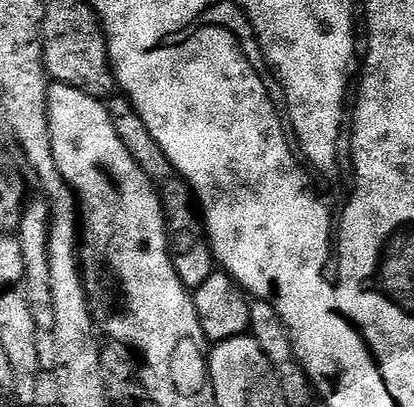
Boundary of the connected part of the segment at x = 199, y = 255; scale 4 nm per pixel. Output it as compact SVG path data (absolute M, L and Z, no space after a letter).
M114 94L108 97L107 107L111 114L111 122L115 126L115 134L123 138L123 146L127 146L127 154L135 158L137 165L147 174L147 178L161 193L161 203L165 206L165 229L169 231L169 257L175 266L175 274L179 274L179 282L190 290L196 290L211 278L215 271L213 247L209 245L209 237L198 209L195 207L194 197L188 184L178 179L173 164L163 154L159 142L155 142L151 130L147 130L143 118L135 110L129 97L124 94Z

